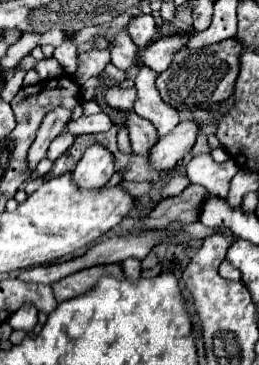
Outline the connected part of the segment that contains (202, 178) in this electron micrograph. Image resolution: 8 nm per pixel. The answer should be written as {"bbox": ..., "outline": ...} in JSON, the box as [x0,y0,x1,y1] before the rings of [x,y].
{"bbox":[188,154,238,199],"outline":[[[210,154],[196,156],[188,162],[188,178],[194,184],[200,184],[210,190],[210,194],[224,199],[229,190],[232,176],[238,172],[234,160],[226,160],[224,164],[216,164]]]}

